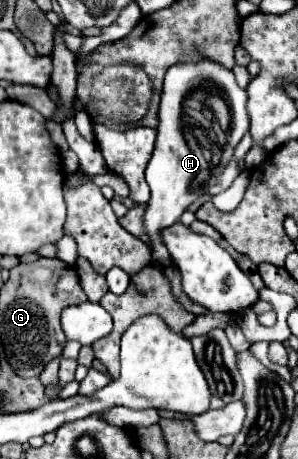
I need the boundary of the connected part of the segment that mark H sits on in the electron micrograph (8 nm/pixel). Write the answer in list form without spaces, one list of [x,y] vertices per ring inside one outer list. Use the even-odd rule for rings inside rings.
[[[203,55],[195,61],[175,63],[167,69],[159,103],[155,149],[145,169],[147,183],[151,187],[151,199],[145,211],[145,229],[151,239],[155,263],[163,267],[171,263],[171,255],[163,245],[159,231],[177,223],[181,213],[219,181],[223,169],[233,157],[233,149],[249,131],[247,101],[247,91],[237,85],[233,71]]]

